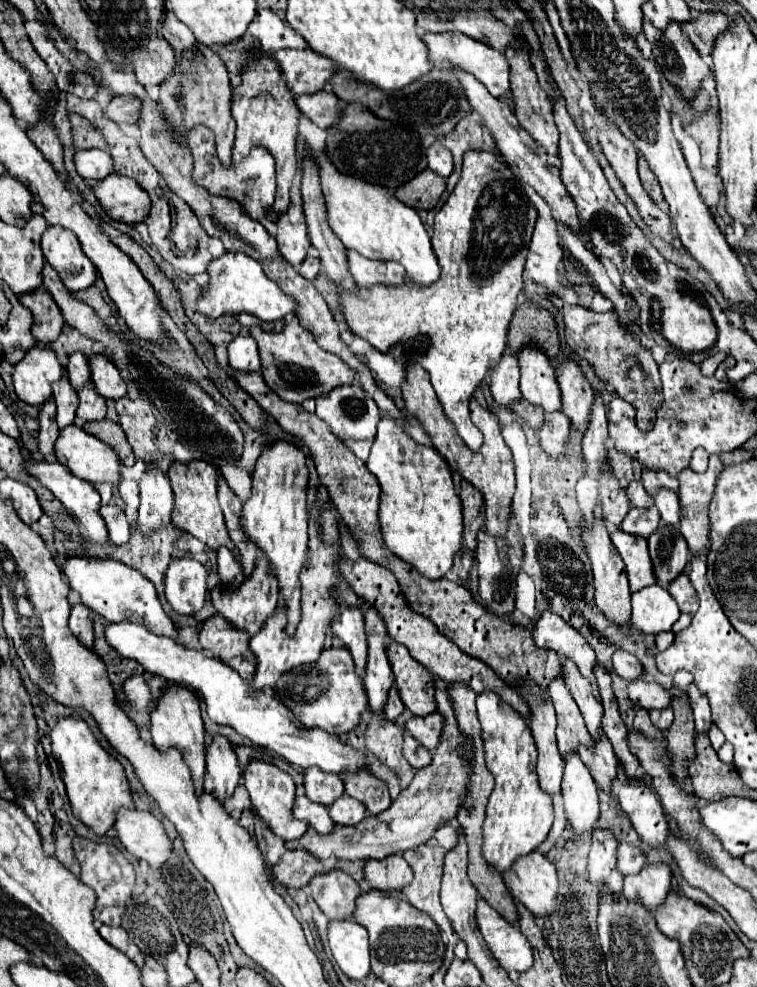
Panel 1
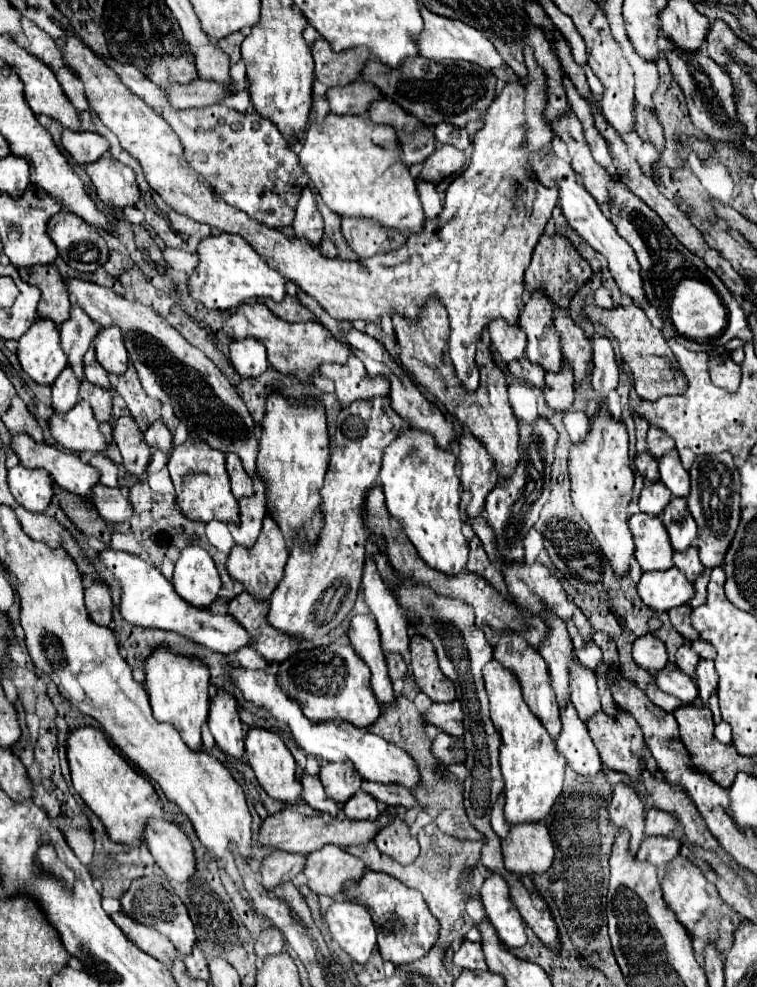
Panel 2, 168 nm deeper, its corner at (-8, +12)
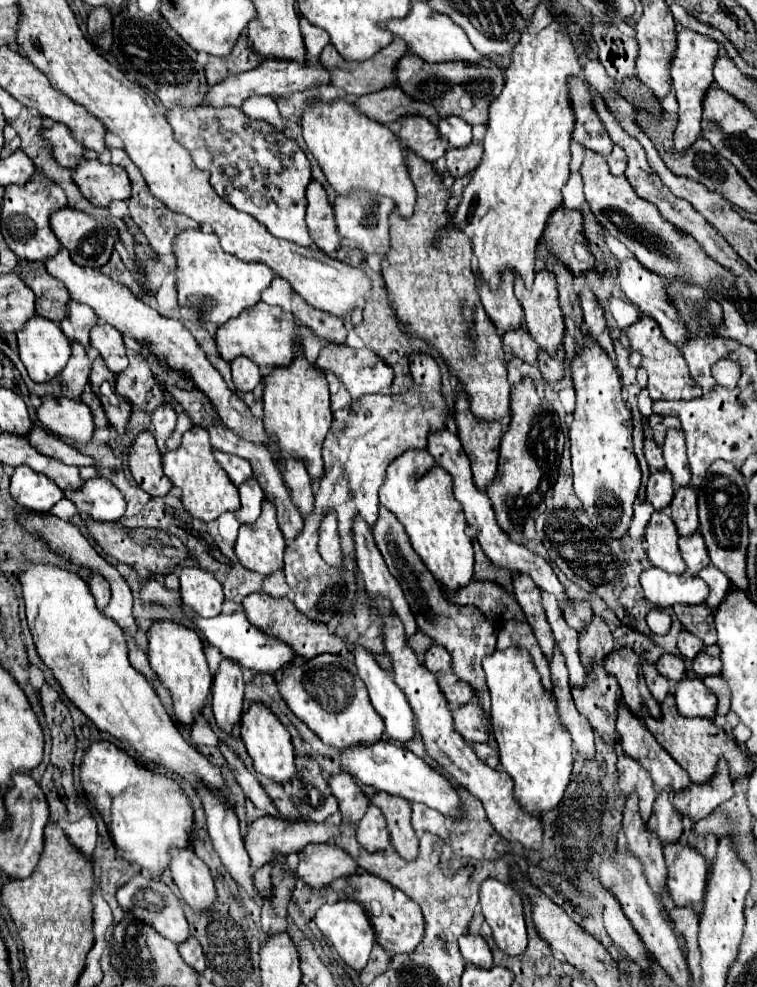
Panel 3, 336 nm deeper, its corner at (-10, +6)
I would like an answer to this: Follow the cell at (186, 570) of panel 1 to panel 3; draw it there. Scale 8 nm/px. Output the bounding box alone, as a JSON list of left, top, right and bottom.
[180,567,224,617]

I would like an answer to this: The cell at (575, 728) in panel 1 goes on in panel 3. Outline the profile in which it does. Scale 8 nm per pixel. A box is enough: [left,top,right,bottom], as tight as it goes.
[512,575,554,659]

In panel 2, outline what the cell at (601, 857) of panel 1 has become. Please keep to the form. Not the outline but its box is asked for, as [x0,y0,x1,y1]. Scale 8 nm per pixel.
[610,783,644,855]

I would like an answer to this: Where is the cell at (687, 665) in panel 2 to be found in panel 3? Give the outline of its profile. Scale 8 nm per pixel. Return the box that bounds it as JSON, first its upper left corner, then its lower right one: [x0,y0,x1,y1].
[678,631,704,659]

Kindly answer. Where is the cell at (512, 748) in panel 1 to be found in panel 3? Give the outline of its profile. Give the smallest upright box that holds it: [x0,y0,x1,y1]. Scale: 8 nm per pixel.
[482,647,574,813]

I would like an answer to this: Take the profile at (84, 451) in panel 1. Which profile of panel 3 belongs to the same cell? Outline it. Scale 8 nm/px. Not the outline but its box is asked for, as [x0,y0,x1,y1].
[38,395,94,443]

